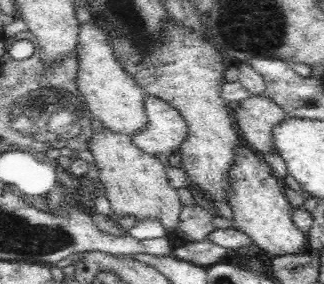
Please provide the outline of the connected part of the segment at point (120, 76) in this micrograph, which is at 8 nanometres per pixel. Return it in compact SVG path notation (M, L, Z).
M91 20L78 26L77 88L86 101L91 118L101 120L104 128L113 132L133 135L145 128L146 112L144 100L146 95L137 81L117 62L113 49L107 42L107 33Z

